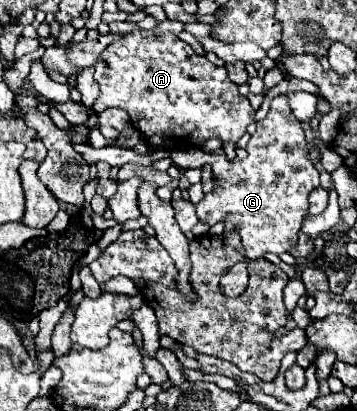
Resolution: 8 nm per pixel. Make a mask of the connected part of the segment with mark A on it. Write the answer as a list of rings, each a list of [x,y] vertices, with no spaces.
[[[134,30],[120,40],[112,42],[94,64],[94,80],[100,86],[100,96],[92,110],[96,114],[106,108],[122,108],[130,114],[136,130],[144,136],[146,144],[152,148],[190,148],[202,146],[208,138],[218,136],[222,142],[238,142],[244,136],[250,122],[254,122],[254,108],[248,98],[238,92],[238,86],[228,80],[226,68],[214,66],[206,56],[198,56],[186,42],[178,40],[176,34],[156,34],[154,30]]]

